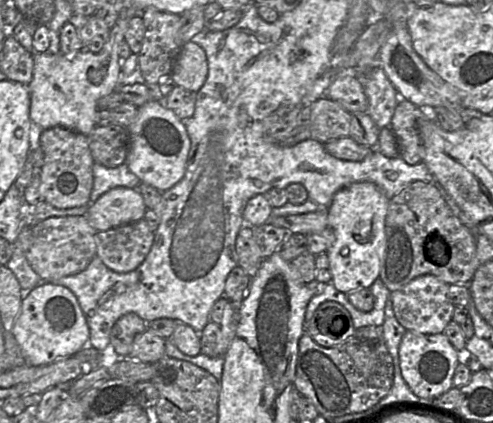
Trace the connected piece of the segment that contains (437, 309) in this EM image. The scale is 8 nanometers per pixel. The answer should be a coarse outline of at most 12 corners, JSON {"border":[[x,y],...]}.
{"border":[[430,274],[392,292],[406,331],[444,333],[449,284]]}

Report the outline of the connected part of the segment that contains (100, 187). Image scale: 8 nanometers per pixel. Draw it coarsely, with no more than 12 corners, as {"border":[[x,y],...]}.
{"border":[[126,162],[115,168],[94,163],[89,203],[111,189],[137,189],[139,178]]}

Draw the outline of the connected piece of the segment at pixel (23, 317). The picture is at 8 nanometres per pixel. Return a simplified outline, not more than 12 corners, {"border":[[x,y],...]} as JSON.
{"border":[[41,282],[12,334],[26,364],[81,350],[90,330],[71,290]]}

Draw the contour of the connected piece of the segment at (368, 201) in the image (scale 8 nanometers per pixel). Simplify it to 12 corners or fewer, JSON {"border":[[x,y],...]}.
{"border":[[371,182],[333,196],[331,283],[379,278],[389,201]]}

